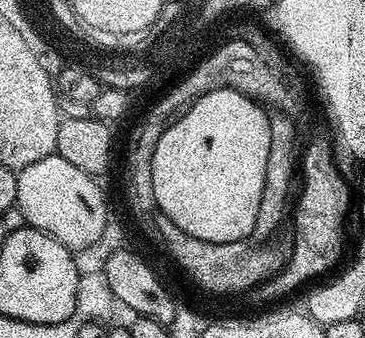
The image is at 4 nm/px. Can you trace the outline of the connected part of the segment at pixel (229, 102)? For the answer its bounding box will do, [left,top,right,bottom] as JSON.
[151,88,271,242]

